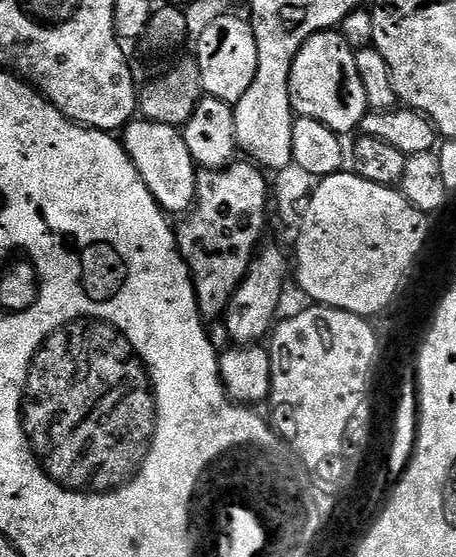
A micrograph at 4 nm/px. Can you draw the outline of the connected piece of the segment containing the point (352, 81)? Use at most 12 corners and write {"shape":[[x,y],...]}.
{"shape":[[340,30],[306,39],[289,96],[342,137],[370,110]]}

